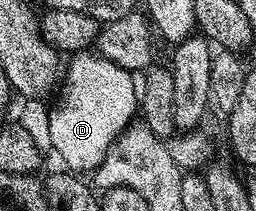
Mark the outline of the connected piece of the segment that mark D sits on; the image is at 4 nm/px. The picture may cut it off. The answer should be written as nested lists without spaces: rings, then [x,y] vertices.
[[[89,51],[86,52],[78,52],[77,54],[74,54],[72,56],[73,61],[71,60],[68,62],[65,76],[63,79],[63,84],[61,87],[61,92],[63,91],[63,97],[59,98],[56,105],[53,105],[50,108],[50,125],[49,125],[49,131],[50,131],[50,146],[52,147],[52,150],[56,150],[58,155],[63,159],[64,163],[62,163],[68,170],[71,170],[75,173],[89,173],[92,172],[96,167],[99,167],[101,161],[104,160],[104,157],[106,157],[108,153],[108,149],[111,148],[112,144],[116,142],[116,140],[127,130],[127,128],[132,124],[132,119],[135,115],[138,114],[139,111],[139,89],[135,80],[135,83],[133,81],[134,76],[132,75],[132,72],[127,70],[127,68],[120,66],[119,63],[116,63],[115,60],[106,59],[103,56],[92,53]]]

